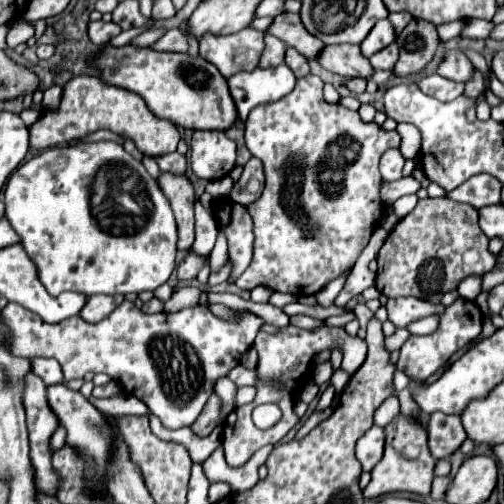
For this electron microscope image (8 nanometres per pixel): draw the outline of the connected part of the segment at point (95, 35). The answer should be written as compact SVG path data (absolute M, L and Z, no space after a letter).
M103 20L89 22L89 38L99 46L105 46L119 32L121 32L121 26L117 26L115 22L103 22Z

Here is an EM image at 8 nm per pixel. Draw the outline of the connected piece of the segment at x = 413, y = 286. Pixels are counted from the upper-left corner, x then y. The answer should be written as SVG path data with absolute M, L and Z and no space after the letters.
M425 198L419 200L415 210L407 214L399 224L391 230L385 244L377 256L379 270L375 286L387 298L399 296L415 296L421 300L429 300L433 304L441 304L441 296L457 290L457 286L469 276L481 276L493 268L495 256L489 252L489 238L481 232L477 224L477 210L469 204L459 204L447 198Z

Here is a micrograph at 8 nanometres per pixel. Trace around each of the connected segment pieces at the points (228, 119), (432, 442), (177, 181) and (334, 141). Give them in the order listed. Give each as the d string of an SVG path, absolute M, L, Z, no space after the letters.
M105 46L101 56L95 58L95 64L101 68L101 78L107 84L139 94L155 116L165 118L175 126L225 132L237 122L237 106L227 80L211 62L205 62L203 58L191 58L175 52L155 52L151 48Z
M441 412L430 415L427 434L430 453L436 460L451 456L467 438L459 418Z
M161 172L157 178L163 194L169 198L171 208L177 218L177 230L179 230L179 250L189 250L195 240L193 232L193 202L195 202L195 188L187 174L173 174L173 172Z
M313 74L299 78L295 90L279 102L251 110L245 124L244 139L249 152L265 162L265 190L247 206L255 222L253 232L257 240L253 260L235 284L241 290L267 286L297 298L317 294L331 280L353 268L361 250L369 244L375 226L385 218L379 194L383 184L379 160L385 150L401 146L401 136L397 130L387 132L375 122L363 122L359 112L329 104L323 98L323 80Z

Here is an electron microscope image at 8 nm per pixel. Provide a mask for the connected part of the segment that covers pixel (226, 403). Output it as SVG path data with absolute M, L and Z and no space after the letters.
M219 378L219 382L215 384L215 392L219 394L219 398L223 400L223 414L227 416L235 406L233 406L233 396L235 396L237 386L233 382L229 382L229 378Z

